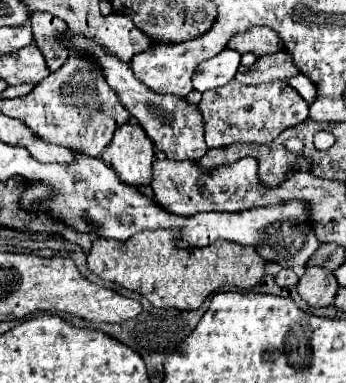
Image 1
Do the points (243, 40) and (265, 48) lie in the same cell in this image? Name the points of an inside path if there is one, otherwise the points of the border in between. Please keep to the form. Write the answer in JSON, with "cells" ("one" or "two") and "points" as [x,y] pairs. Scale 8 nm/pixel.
{"cells":"one","points":[[254,43]]}

